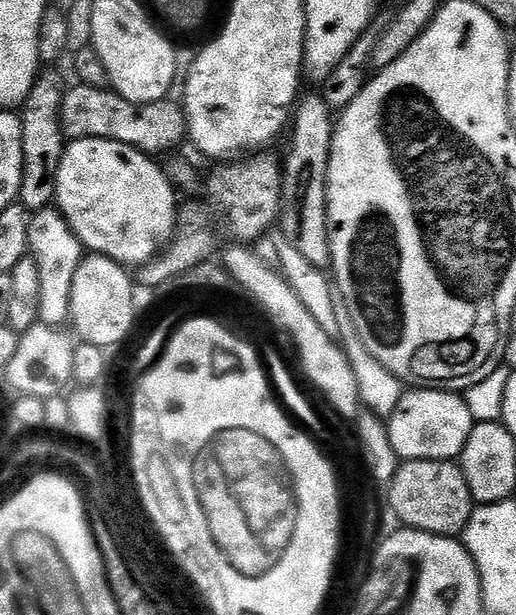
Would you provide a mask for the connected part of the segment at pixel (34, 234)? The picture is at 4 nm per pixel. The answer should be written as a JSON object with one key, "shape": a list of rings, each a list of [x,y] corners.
{"shape":[[[47,207],[31,214],[28,222],[28,248],[31,257],[38,263],[40,321],[47,325],[63,326],[63,321],[69,320],[72,311],[74,275],[86,256],[86,250],[56,207]]]}

